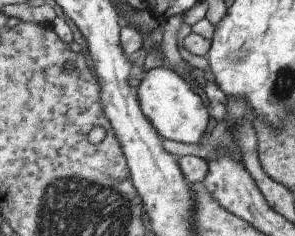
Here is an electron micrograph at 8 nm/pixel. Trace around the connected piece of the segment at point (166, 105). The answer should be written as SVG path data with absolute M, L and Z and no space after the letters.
M152 67L141 75L143 78L134 83L136 100L140 112L157 134L162 138L187 145L200 143L208 135L210 125L213 123L204 97L192 91L178 74L168 68Z

